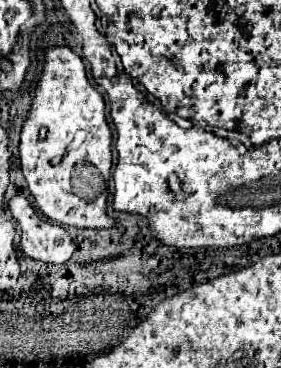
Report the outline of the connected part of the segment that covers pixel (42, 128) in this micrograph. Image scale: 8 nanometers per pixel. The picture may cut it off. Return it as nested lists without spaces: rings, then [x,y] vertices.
[[[50,47],[46,49],[44,59],[46,63],[36,85],[36,95],[20,133],[20,167],[26,177],[28,189],[38,209],[54,223],[88,229],[110,229],[116,223],[112,217],[106,215],[106,177],[108,169],[112,167],[112,133],[106,123],[104,99],[90,85],[82,59],[70,47]]]

